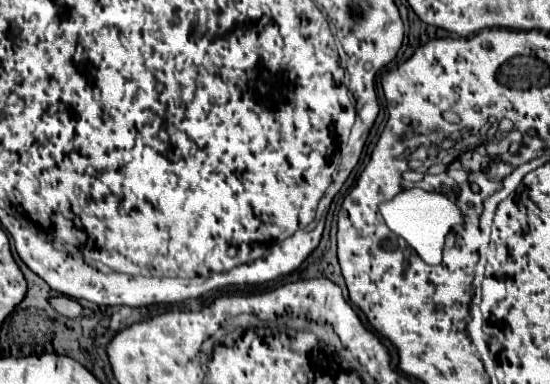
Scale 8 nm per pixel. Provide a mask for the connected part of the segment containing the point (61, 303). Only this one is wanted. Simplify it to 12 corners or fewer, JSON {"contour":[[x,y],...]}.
{"contour":[[67,296],[49,298],[49,304],[67,318],[81,318],[83,308]]}

